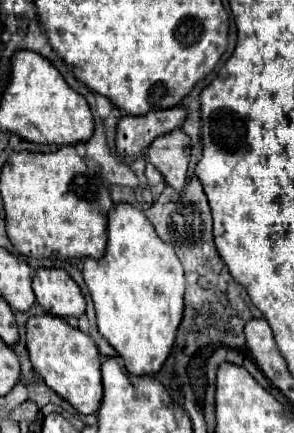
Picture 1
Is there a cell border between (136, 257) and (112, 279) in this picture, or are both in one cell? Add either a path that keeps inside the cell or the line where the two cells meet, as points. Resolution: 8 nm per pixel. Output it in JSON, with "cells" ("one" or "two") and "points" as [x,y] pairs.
{"cells":"one","points":[[116,277]]}

